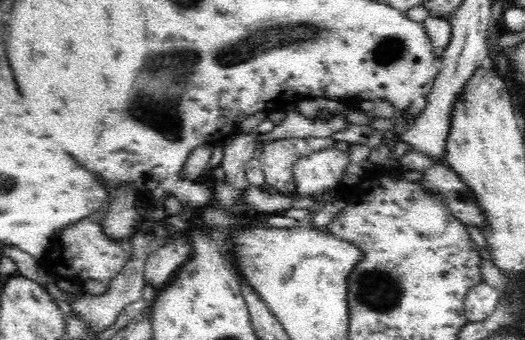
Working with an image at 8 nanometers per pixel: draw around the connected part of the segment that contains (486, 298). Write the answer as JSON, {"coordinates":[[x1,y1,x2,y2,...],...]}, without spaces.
{"coordinates":[[481,283,473,287,467,294,464,301,464,311,468,323,483,321,495,312,498,307,499,296,497,289]]}

